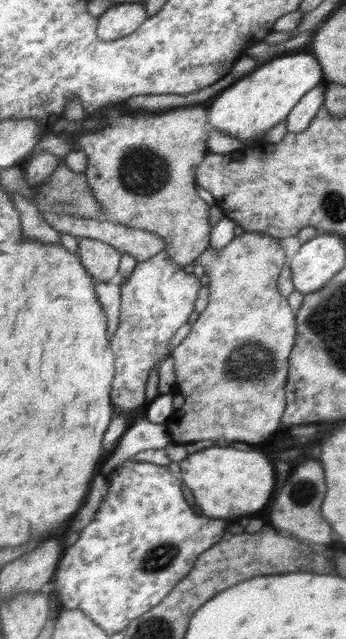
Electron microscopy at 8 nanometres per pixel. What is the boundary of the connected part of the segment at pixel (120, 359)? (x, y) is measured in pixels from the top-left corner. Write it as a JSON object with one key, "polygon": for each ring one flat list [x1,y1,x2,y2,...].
{"polygon":[[164,250,148,260,138,261,128,280,121,284,119,325,109,337,116,358,111,403,114,411,125,414,130,421,147,407,145,388,149,376,157,364,161,365,170,357,171,338,182,324,189,322,202,286,200,279,186,274]]}

